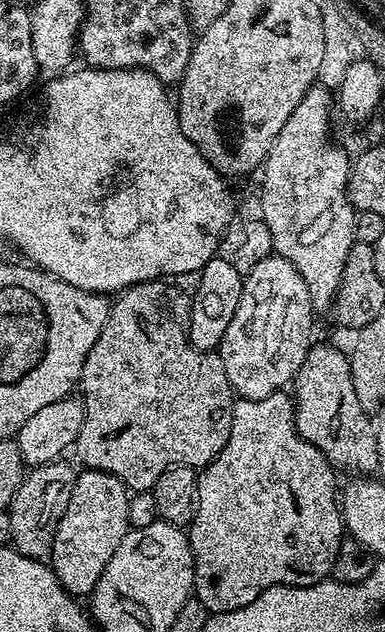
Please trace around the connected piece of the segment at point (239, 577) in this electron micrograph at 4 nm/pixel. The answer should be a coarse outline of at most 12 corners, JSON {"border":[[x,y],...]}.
{"border":[[292,396],[239,399],[202,468],[194,598],[332,578],[336,468]]}

